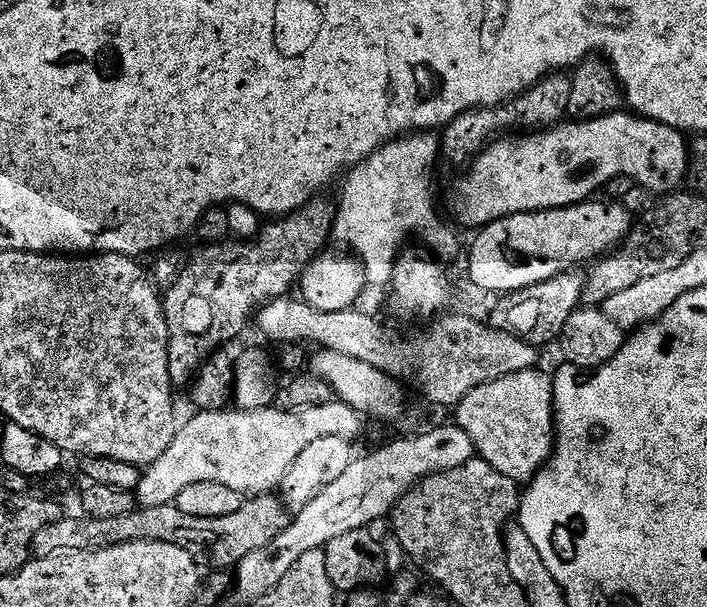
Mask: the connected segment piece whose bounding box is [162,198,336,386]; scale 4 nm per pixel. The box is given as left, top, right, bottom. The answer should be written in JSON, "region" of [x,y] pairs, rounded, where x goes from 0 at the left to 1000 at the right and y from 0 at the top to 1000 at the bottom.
{"region":[[[448,326],[440,329],[431,343],[423,343],[420,349],[375,367],[361,394],[352,394],[349,399],[290,400],[280,407],[283,410],[267,425],[266,437],[262,442],[259,437],[236,470],[238,483],[233,479],[229,488],[238,539],[238,603],[245,634],[270,634],[284,600],[307,585],[315,567],[337,558],[349,544],[351,534],[354,540],[362,516],[375,501],[409,486],[433,438],[441,435],[441,430],[465,407],[464,394],[471,394],[474,372],[474,341],[468,334],[464,338],[458,326]]]}

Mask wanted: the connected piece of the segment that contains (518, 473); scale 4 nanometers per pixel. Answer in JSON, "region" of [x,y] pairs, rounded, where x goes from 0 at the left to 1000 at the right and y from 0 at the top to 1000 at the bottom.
{"region":[[[764,611],[719,616],[687,629],[665,643],[642,672],[642,695],[665,715],[678,756],[731,794],[751,792],[775,763],[784,736],[781,619]]]}

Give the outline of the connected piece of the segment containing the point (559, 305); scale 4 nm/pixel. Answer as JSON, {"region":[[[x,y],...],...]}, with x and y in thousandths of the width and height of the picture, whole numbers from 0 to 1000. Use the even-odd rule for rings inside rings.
{"region":[[[820,445],[789,451],[777,463],[761,465],[744,476],[709,486],[693,534],[704,545],[714,545],[757,570],[791,562],[806,517],[822,506],[827,450]]]}

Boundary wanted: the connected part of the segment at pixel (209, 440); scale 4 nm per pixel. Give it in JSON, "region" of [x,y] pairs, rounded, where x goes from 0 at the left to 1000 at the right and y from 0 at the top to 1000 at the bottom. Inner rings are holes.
{"region":[[[471,662],[461,669],[433,669],[427,675],[405,679],[395,669],[342,679],[338,675],[318,675],[315,679],[279,677],[266,694],[256,697],[249,707],[246,728],[235,735],[235,748],[218,763],[202,773],[198,792],[191,807],[192,829],[199,837],[212,834],[235,834],[252,820],[263,801],[274,801],[286,794],[313,797],[325,807],[344,814],[347,819],[372,817],[385,814],[395,806],[397,794],[405,787],[405,774],[416,768],[416,755],[433,741],[433,735],[450,728],[450,722],[484,722],[502,727],[502,718],[509,712],[512,687],[495,669]]]}

